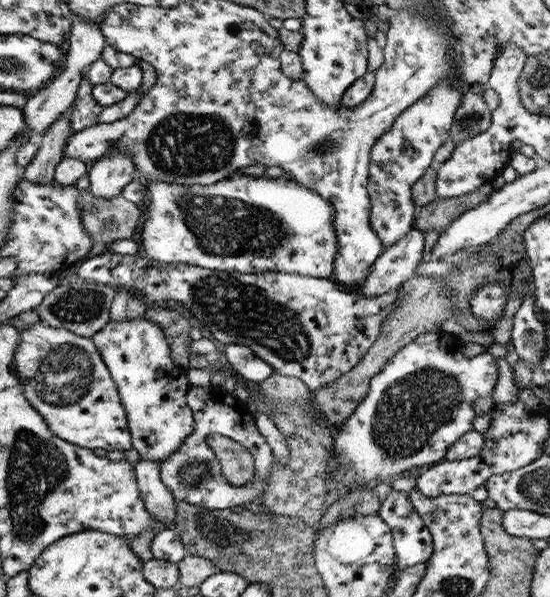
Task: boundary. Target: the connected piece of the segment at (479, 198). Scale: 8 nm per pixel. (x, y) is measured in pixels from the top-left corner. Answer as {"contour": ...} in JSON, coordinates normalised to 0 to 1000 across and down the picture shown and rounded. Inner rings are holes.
{"contour":[[[882,307],[864,322],[849,323],[844,328],[795,328],[791,337],[762,348],[755,362],[755,382],[773,392],[776,387],[793,385],[802,395],[802,392],[809,392],[824,369],[889,333],[898,320],[895,307]]]}

